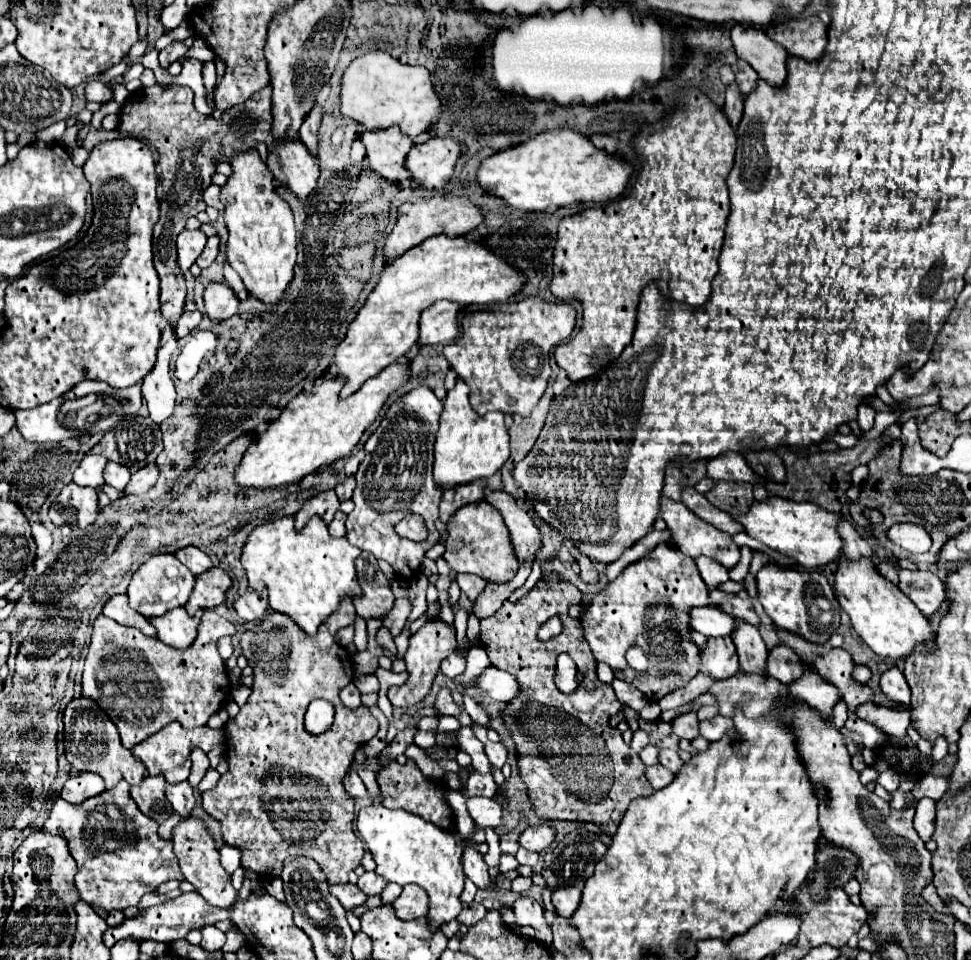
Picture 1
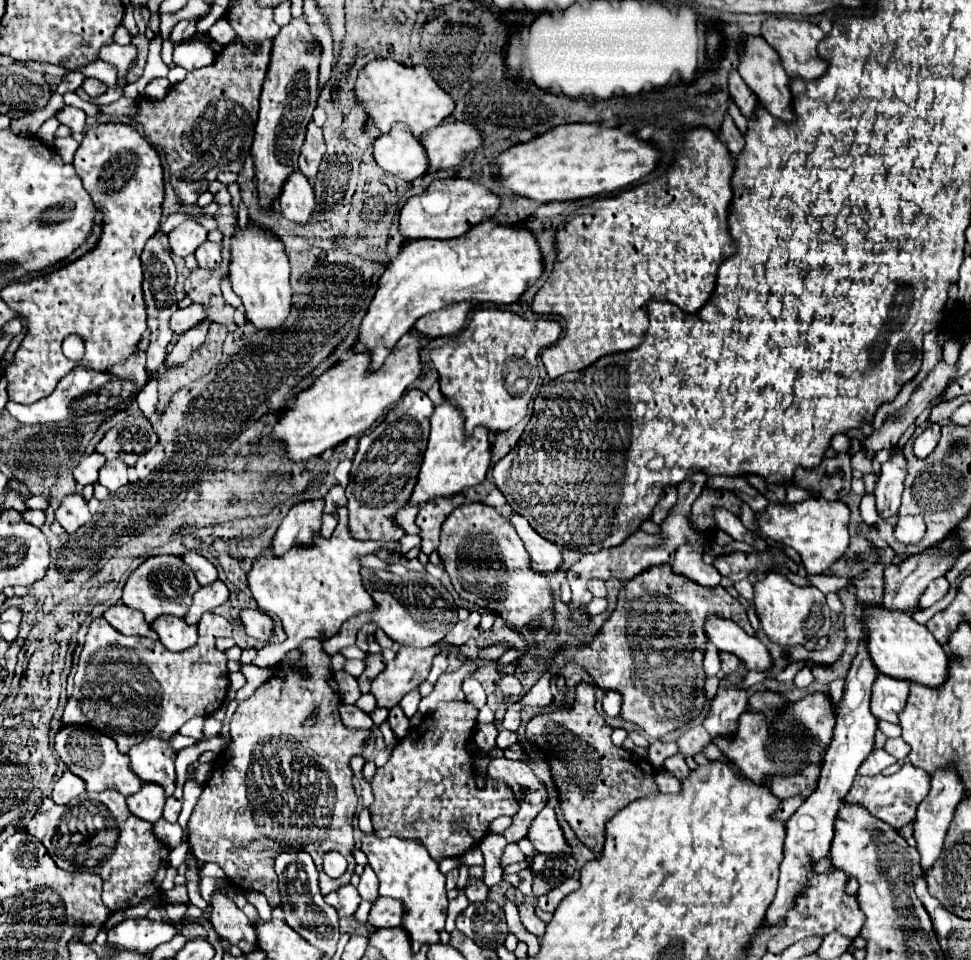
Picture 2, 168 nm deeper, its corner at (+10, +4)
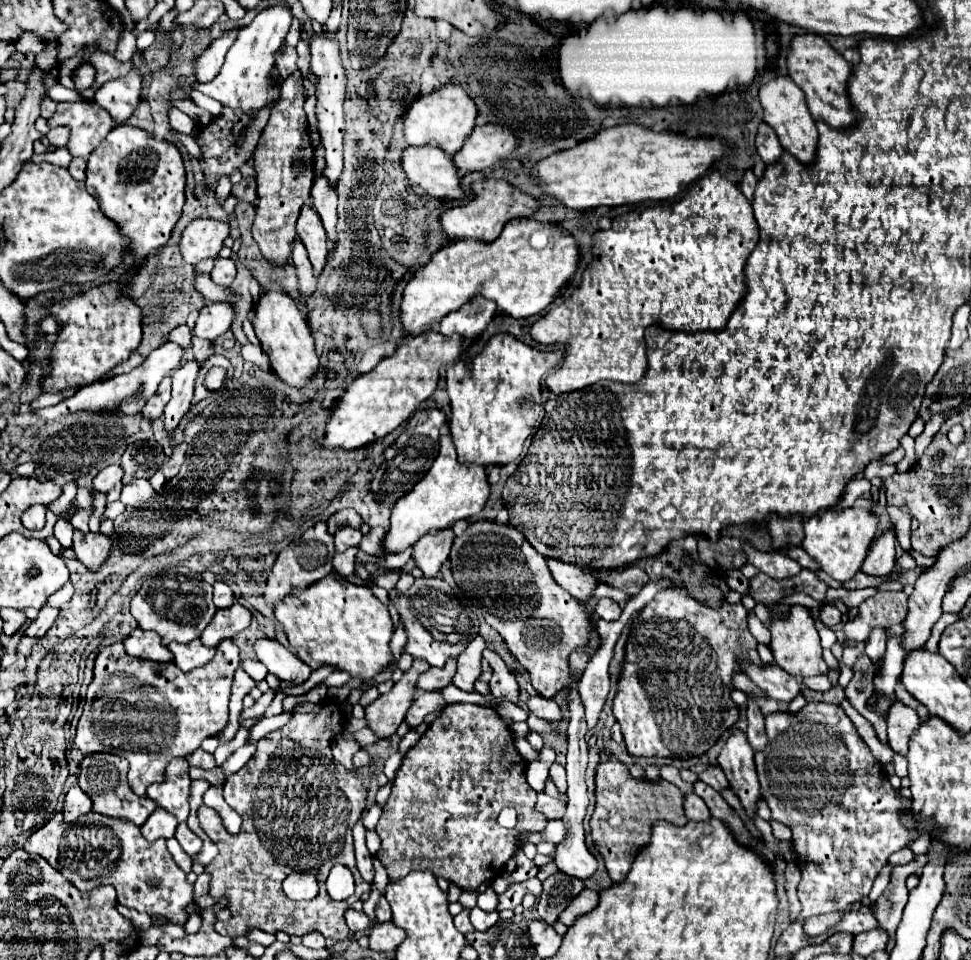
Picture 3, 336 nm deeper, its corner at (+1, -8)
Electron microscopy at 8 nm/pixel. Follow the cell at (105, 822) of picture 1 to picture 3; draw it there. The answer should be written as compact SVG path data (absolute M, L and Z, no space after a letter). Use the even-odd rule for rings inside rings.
M93 811L71 827L67 823L57 823L57 819L59 815L35 831L23 849L49 861L79 891L91 891L97 885L113 885L121 905L149 915L159 913L169 917L172 923L185 924L188 919L185 906L193 899L193 885L173 861L165 839L149 843L133 823L115 821ZM147 877L159 877L159 887L147 885Z

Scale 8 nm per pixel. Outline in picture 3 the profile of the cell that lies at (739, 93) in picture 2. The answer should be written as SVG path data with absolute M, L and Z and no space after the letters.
M761 123L757 129L757 153L765 165L773 165L775 161L779 161L779 157L783 153L783 147L781 147L775 131L767 123Z

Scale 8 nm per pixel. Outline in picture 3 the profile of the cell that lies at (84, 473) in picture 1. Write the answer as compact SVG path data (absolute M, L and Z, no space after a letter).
M109 465L105 469L99 471L99 475L93 479L93 489L95 491L111 491L115 487L115 483L119 483L123 477L123 467L121 465Z

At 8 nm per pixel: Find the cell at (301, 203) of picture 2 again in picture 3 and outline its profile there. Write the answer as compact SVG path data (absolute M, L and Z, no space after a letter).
M303 207L299 221L297 221L297 235L301 237L303 245L307 247L309 261L313 265L313 275L319 277L327 263L327 235L323 229L323 223L319 221L319 215L311 207Z

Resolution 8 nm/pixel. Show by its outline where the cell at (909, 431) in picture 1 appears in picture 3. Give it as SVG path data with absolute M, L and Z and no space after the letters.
M887 531L883 537L879 537L863 561L863 573L867 575L889 575L895 569L895 531Z

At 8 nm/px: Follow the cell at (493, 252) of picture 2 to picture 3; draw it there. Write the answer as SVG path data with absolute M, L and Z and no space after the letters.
M533 217L509 221L491 243L471 239L447 243L405 287L401 303L405 333L425 333L431 323L457 311L477 293L495 301L505 315L517 319L537 315L559 295L563 285L569 283L577 271L579 259L579 241L573 235L563 233L555 223L539 223Z

